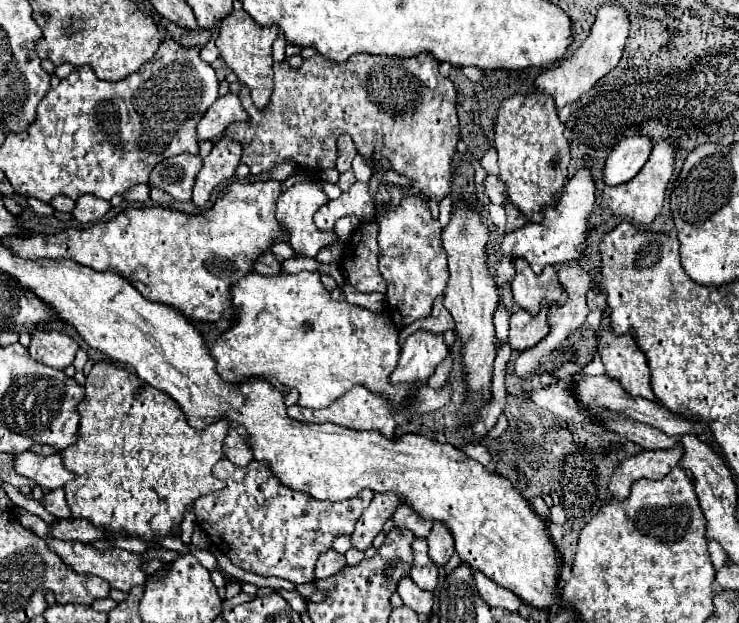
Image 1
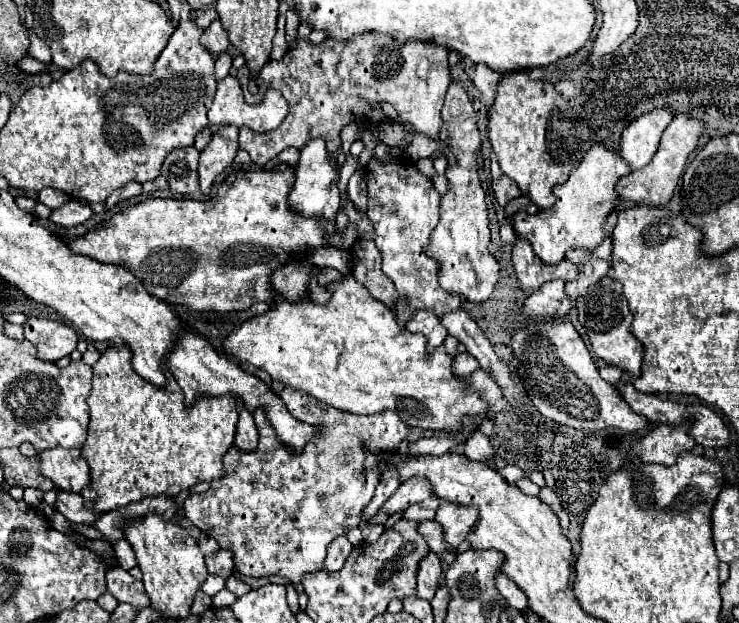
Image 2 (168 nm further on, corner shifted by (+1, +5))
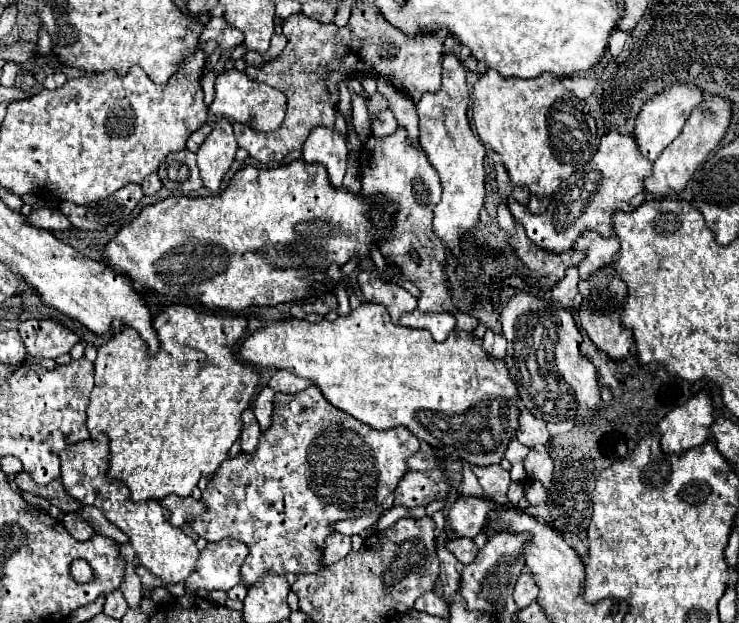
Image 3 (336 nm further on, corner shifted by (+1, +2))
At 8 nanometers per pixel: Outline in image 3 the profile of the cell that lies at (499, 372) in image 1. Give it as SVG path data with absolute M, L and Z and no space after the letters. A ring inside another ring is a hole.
M471 465L471 471L477 475L485 495L489 499L499 499L507 495L509 489L509 471L501 469L499 465L491 465L491 467L475 467Z

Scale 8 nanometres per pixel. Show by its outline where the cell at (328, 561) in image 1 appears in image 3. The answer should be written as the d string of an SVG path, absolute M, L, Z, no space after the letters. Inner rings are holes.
M333 533L333 535L327 537L327 541L325 541L323 561L325 561L327 567L331 567L331 565L337 563L339 559L343 559L349 551L351 551L351 539L349 539L347 535Z

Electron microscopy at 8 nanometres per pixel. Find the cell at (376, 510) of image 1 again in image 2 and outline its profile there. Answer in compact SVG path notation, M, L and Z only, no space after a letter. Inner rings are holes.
M409 478L407 482L403 482L397 492L385 502L385 506L379 510L379 514L375 518L371 518L371 524L385 524L385 520L399 512L409 508L411 504L419 504L423 500L427 500L431 494L431 484L427 482L427 478Z

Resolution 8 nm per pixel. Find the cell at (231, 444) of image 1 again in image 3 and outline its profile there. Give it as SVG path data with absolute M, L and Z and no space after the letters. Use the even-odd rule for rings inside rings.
M247 409L243 411L243 431L241 431L241 451L243 453L255 453L255 447L259 445L259 435L261 435L261 429L259 429L259 423L253 415L253 409Z

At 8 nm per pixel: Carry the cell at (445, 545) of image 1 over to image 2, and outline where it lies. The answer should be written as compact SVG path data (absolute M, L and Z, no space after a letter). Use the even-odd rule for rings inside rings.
M441 502L435 520L443 526L447 544L459 546L467 538L477 518L479 518L477 506L455 506L455 502Z

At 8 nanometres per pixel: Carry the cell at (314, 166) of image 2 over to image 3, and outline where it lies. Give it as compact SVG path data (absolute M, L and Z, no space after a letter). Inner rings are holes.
M315 129L303 145L305 163L321 163L327 169L329 183L341 187L347 169L347 141L335 129Z

